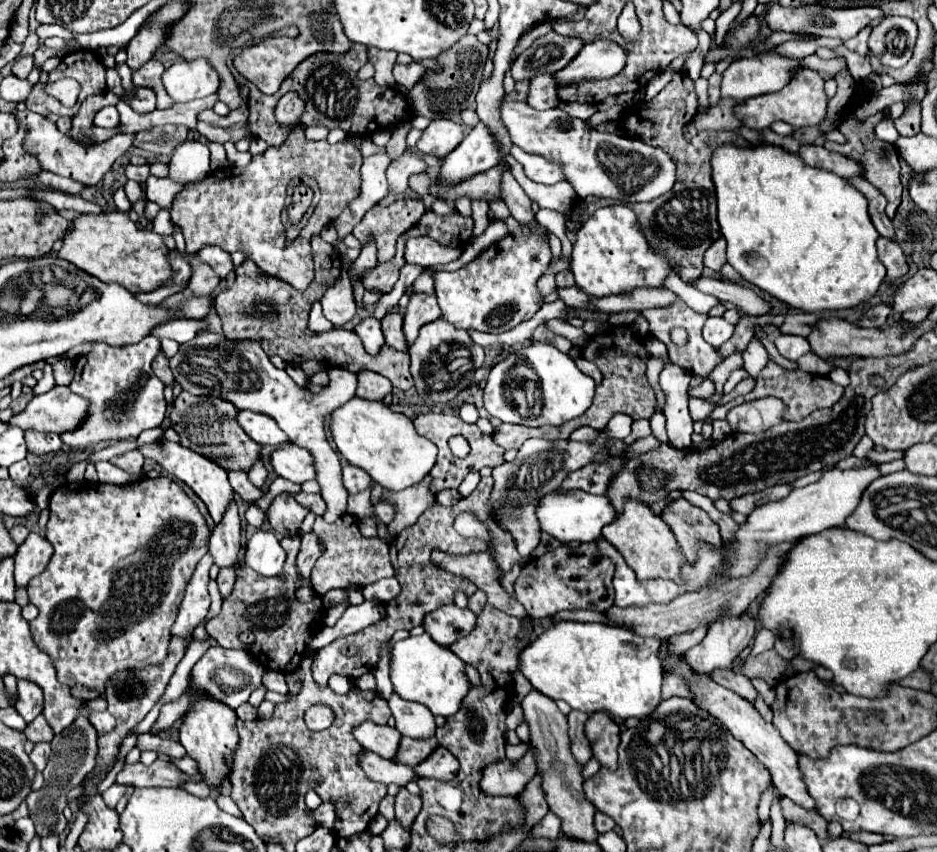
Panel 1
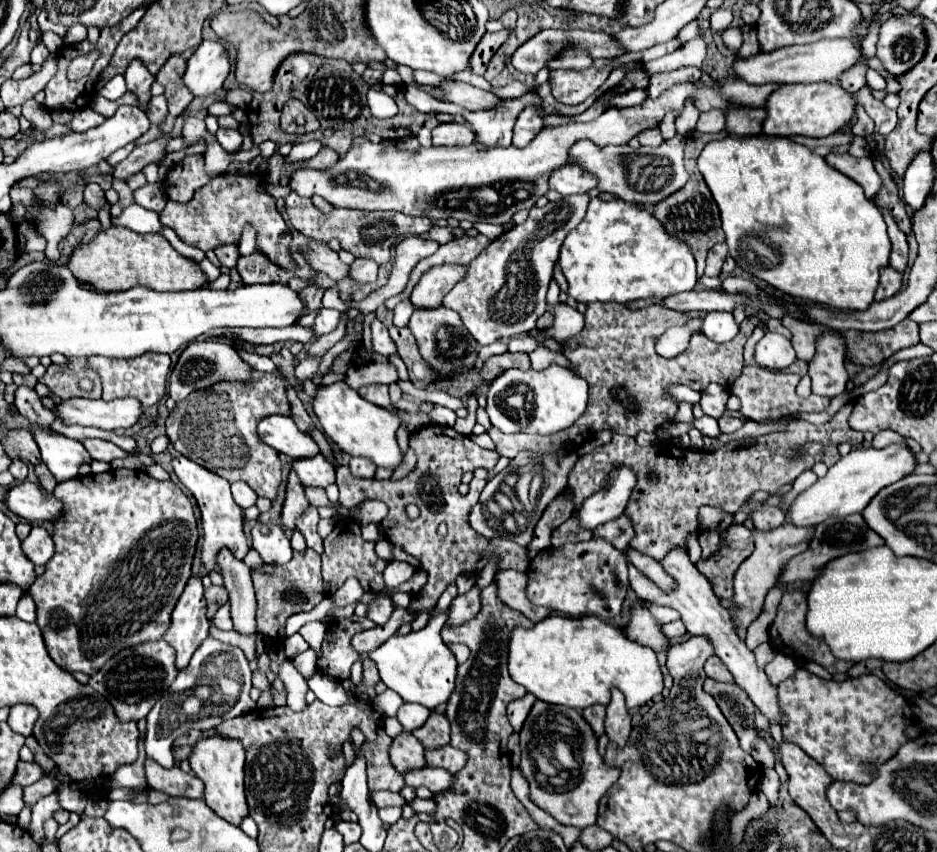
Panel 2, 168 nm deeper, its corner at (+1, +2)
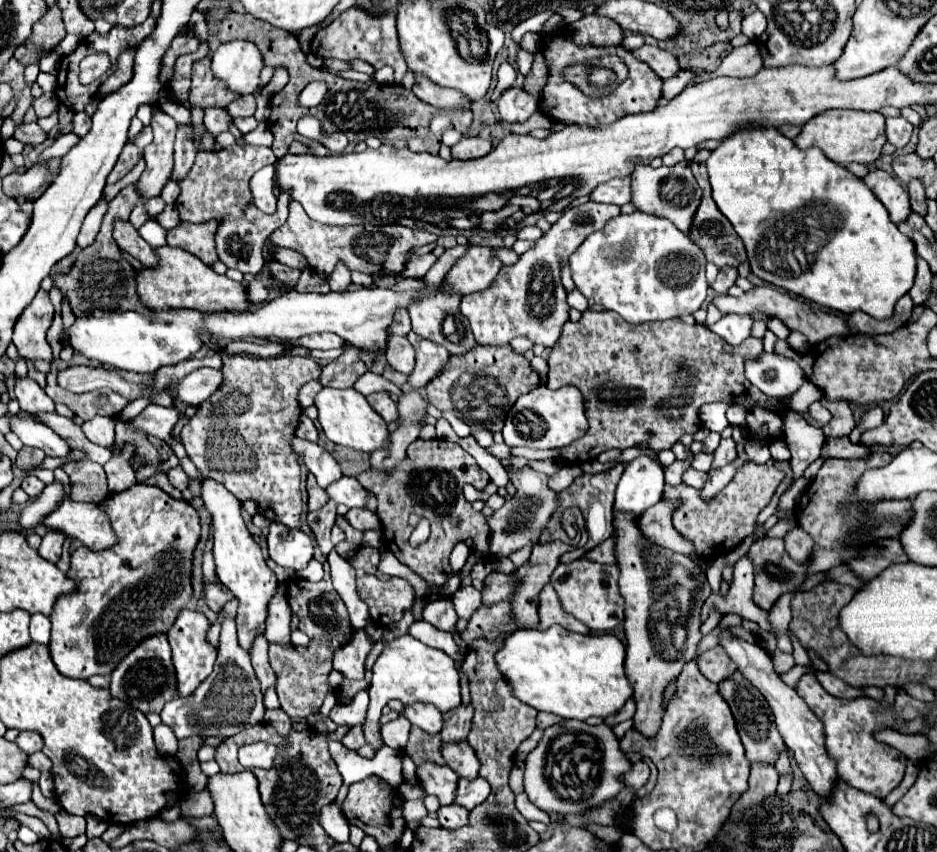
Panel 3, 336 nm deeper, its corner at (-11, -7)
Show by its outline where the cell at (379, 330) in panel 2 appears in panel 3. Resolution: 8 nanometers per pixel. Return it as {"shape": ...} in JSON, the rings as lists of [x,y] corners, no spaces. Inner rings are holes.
{"shape":[[[392,335],[388,349],[386,349],[386,359],[394,371],[410,375],[414,371],[416,353],[414,353],[414,347],[410,345],[410,341],[406,337]]]}

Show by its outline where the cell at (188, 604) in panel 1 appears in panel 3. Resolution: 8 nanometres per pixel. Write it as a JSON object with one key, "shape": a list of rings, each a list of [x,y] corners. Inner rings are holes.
{"shape":[[[184,609],[178,615],[172,629],[168,631],[168,643],[172,647],[172,663],[176,669],[178,697],[190,697],[196,691],[196,687],[208,677],[208,673],[212,673],[212,667],[216,661],[216,649],[206,641],[208,629],[210,629],[210,623],[202,613]]]}

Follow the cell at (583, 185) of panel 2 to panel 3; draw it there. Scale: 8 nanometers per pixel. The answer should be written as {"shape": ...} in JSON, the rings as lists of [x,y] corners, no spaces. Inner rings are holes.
{"shape":[[[630,177],[626,179],[612,179],[590,195],[592,201],[598,203],[614,203],[614,205],[626,205],[632,201],[632,191],[630,191]]]}

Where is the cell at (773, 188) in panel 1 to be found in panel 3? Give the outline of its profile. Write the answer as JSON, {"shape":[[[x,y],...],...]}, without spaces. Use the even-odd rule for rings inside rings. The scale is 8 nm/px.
{"shape":[[[744,127],[732,133],[712,149],[706,165],[714,201],[742,237],[756,277],[844,315],[864,311],[874,319],[892,317],[896,301],[914,285],[916,247],[890,221],[888,211],[862,179],[828,161],[820,149],[796,147],[778,127]]]}

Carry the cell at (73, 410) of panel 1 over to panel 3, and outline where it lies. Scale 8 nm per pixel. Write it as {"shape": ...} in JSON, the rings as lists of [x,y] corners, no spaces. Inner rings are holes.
{"shape":[[[148,405],[132,423],[134,427],[142,429],[148,435],[154,435],[158,439],[162,439],[164,443],[168,443],[172,447],[172,451],[176,453],[176,457],[180,459],[182,455],[186,455],[184,445],[180,441],[174,439],[172,429],[180,419],[180,411],[176,405],[172,407],[162,407],[162,405]]]}

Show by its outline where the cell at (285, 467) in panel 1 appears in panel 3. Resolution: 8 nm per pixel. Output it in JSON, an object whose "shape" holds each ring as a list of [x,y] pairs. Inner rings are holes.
{"shape":[[[342,477],[336,485],[330,485],[328,495],[334,503],[344,503],[346,507],[364,509],[368,503],[368,491],[358,483],[356,477]]]}

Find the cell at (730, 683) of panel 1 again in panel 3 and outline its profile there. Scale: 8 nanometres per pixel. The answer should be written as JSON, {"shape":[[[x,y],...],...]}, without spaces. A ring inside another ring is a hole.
{"shape":[[[722,647],[700,653],[696,657],[696,663],[698,663],[702,675],[706,679],[710,679],[712,683],[720,683],[736,671],[736,663],[728,657],[728,653],[724,653]]]}

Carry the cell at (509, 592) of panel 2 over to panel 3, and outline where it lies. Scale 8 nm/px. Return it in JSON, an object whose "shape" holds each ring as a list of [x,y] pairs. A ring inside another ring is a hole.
{"shape":[[[546,585],[544,591],[540,593],[538,613],[540,613],[540,625],[538,625],[538,629],[548,629],[548,627],[552,627],[552,625],[562,625],[562,627],[568,629],[568,631],[578,631],[578,633],[582,633],[582,635],[592,633],[584,623],[576,621],[570,613],[566,613],[566,611],[560,607],[558,593],[554,591],[552,585]]]}

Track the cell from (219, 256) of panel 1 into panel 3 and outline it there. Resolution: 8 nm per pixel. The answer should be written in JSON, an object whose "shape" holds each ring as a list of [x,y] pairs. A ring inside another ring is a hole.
{"shape":[[[240,141],[230,145],[222,151],[204,151],[198,153],[196,163],[190,175],[180,183],[180,197],[176,207],[180,211],[182,221],[186,223],[206,223],[216,219],[216,251],[220,261],[226,267],[238,269],[244,275],[252,273],[258,275],[264,267],[262,247],[268,235],[284,225],[288,217],[288,203],[280,201],[280,209],[274,215],[267,215],[260,211],[249,188],[251,176],[266,165],[273,164],[277,158],[269,147],[254,146]]]}

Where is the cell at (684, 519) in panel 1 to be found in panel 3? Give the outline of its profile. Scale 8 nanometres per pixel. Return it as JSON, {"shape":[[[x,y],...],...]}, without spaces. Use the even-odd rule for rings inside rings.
{"shape":[[[764,537],[760,541],[756,541],[750,547],[750,557],[752,557],[752,565],[754,565],[754,575],[756,575],[756,587],[754,587],[754,601],[770,611],[774,607],[774,603],[784,595],[784,593],[796,593],[800,591],[800,587],[806,581],[806,567],[796,563],[784,549],[784,541],[782,539],[770,539]]]}

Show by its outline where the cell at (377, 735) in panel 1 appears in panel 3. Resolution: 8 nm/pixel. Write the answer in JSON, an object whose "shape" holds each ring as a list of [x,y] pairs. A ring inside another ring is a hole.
{"shape":[[[422,765],[418,767],[418,779],[426,795],[436,795],[440,805],[452,805],[458,789],[458,775],[450,767],[440,765]]]}

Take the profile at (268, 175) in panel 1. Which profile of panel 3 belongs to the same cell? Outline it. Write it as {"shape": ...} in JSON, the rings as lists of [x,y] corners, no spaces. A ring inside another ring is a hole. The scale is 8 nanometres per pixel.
{"shape":[[[208,221],[200,225],[182,223],[180,227],[168,231],[168,245],[180,247],[196,255],[206,265],[212,265],[218,261],[214,247],[214,231],[216,231],[216,221]]]}

